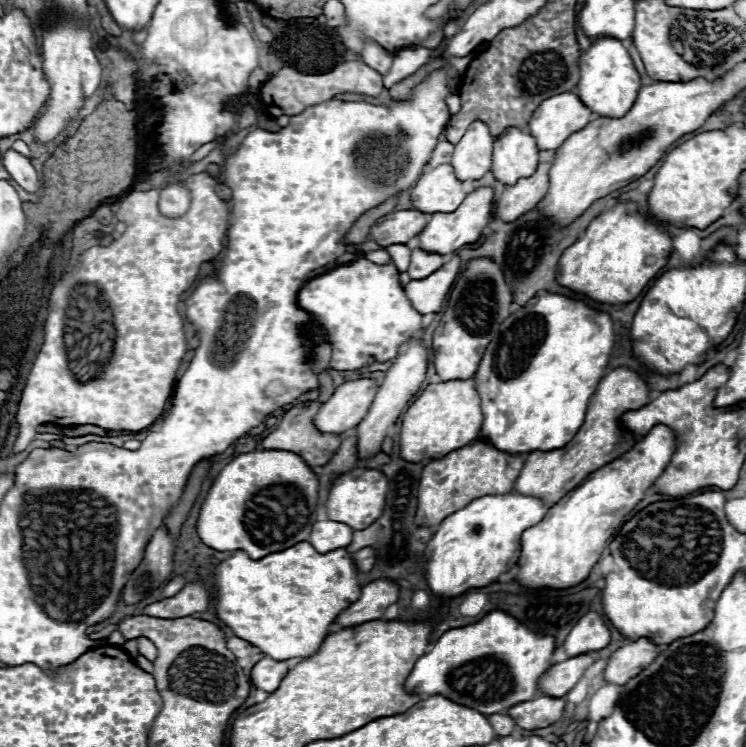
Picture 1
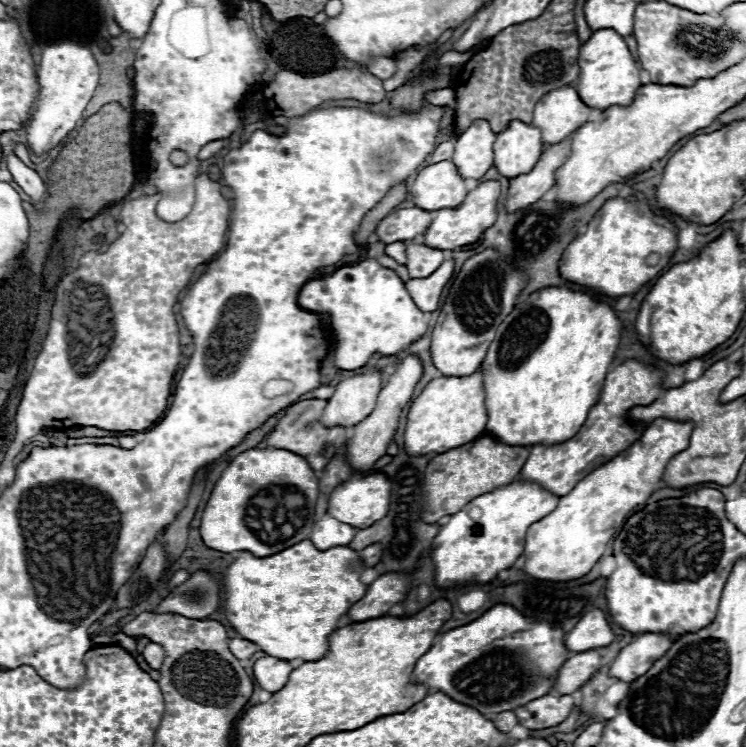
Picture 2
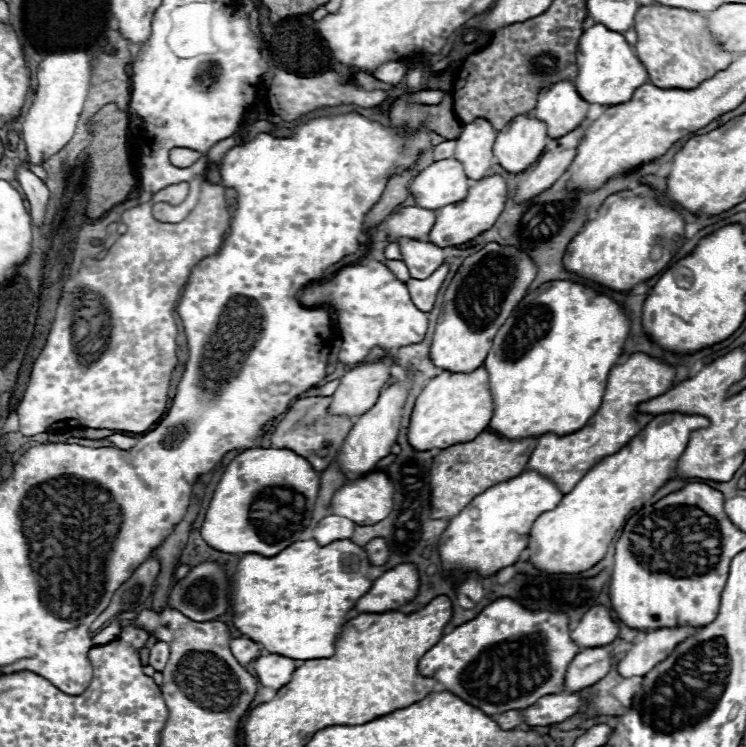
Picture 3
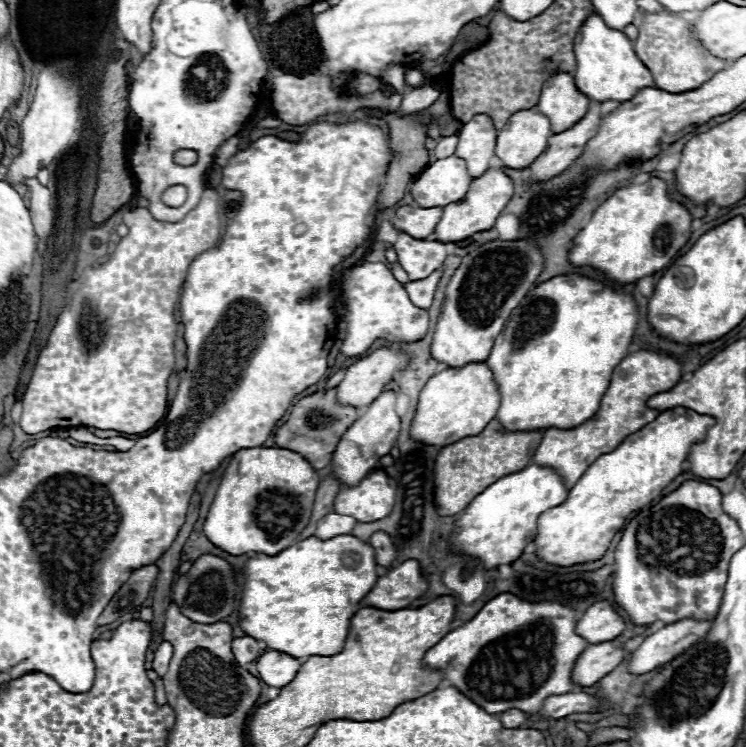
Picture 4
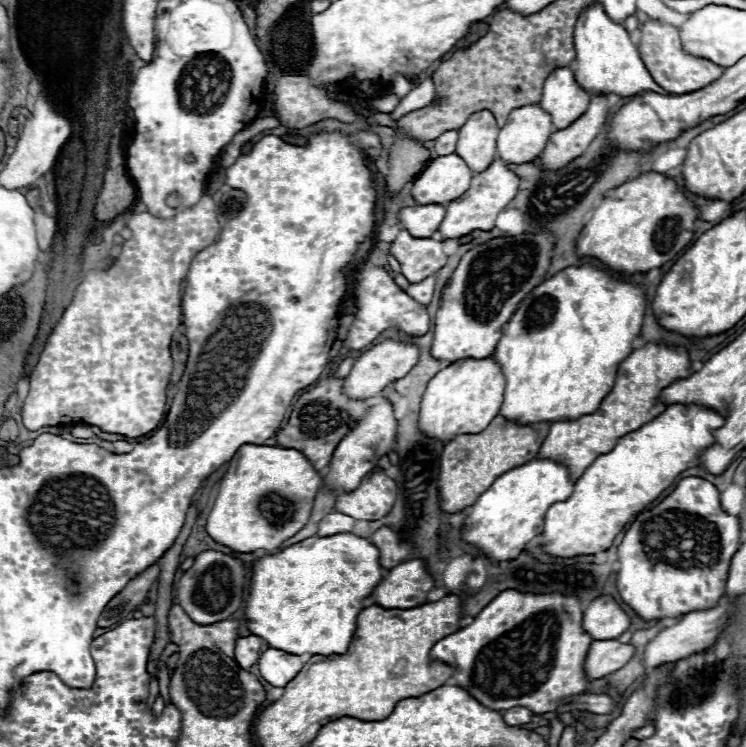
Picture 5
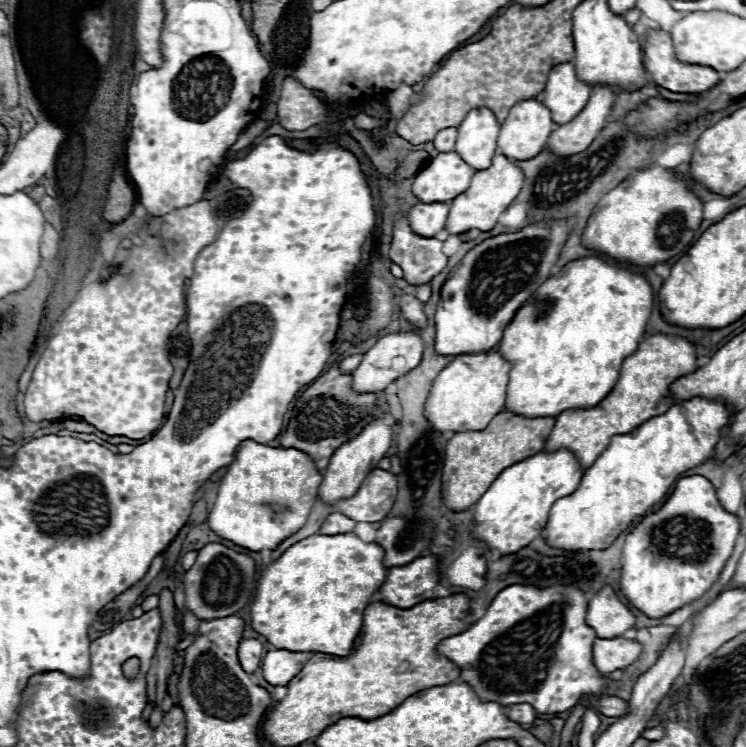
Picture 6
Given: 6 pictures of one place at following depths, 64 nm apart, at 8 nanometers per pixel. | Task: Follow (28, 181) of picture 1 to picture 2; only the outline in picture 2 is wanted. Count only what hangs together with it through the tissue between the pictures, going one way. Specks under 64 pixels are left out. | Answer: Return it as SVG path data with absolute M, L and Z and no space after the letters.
M8 154L8 156L6 156L6 164L8 164L10 174L14 176L14 182L16 182L30 198L34 198L36 202L40 202L40 200L46 196L46 186L44 186L44 182L42 182L42 178L40 178L32 168L28 168L16 154Z

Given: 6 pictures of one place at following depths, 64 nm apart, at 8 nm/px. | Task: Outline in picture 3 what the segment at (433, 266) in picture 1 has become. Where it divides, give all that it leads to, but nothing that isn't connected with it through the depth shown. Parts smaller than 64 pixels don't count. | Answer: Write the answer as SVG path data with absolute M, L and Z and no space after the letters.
M400 238L402 262L408 266L412 278L428 278L436 268L444 264L444 248L430 242L418 242L410 238Z

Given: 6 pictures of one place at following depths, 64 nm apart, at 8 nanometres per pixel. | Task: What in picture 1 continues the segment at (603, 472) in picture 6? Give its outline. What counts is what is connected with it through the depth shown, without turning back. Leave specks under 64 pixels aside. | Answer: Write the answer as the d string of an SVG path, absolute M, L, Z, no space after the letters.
M656 424L630 452L590 474L552 506L542 522L522 534L520 568L516 574L518 586L526 590L542 590L542 586L550 586L550 590L566 590L566 586L584 582L604 552L608 538L624 524L624 516L644 498L646 490L664 472L674 450L674 432L664 424Z

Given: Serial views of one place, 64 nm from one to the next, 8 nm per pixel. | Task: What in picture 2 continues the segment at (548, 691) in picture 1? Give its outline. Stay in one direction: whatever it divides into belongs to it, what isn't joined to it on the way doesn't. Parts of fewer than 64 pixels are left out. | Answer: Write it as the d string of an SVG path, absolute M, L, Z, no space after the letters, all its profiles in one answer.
M588 650L570 656L558 670L556 682L552 690L556 694L572 694L578 690L582 684L586 684L594 674L600 664L600 650Z

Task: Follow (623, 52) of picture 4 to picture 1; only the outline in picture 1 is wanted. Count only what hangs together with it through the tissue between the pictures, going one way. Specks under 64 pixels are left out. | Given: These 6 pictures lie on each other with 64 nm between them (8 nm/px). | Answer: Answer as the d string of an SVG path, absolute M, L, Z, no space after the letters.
M602 36L594 40L590 50L580 58L580 82L576 86L576 94L594 114L604 118L618 118L618 114L626 114L640 88L640 74L636 72L632 58L620 40Z

